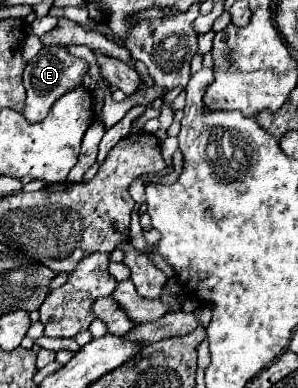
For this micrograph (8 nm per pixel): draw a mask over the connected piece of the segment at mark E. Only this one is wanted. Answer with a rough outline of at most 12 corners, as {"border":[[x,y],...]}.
{"border":[[46,45],[24,69],[24,117],[42,121],[82,87],[84,59]]}

